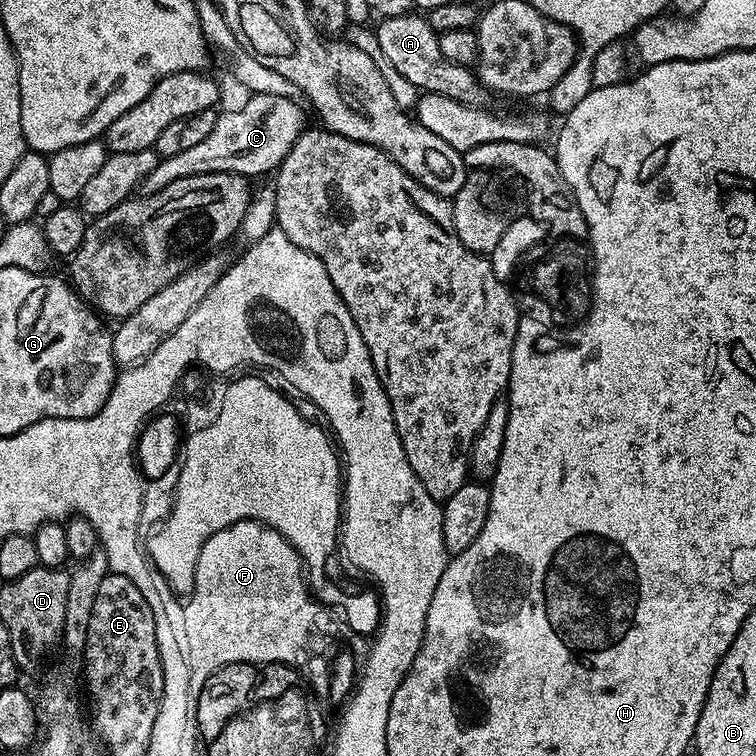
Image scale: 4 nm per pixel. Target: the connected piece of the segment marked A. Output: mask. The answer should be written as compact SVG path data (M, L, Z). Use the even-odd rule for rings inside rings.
M405 14L402 16L386 16L374 28L381 54L402 77L421 93L437 92L446 98L454 98L463 104L473 103L478 81L471 67L455 64L440 52L440 37L428 25L427 19L420 14Z

